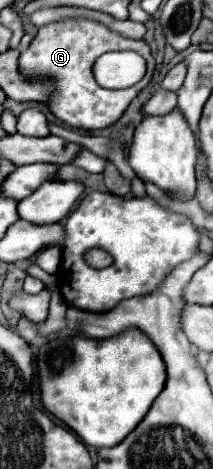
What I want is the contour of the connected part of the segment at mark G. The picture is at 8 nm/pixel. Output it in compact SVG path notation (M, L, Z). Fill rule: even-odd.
M64 19L58 23L50 23L38 29L36 37L28 45L26 51L20 53L18 59L18 69L22 77L48 77L50 83L54 85L54 91L50 95L48 109L52 111L54 117L58 117L62 123L74 127L74 129L104 129L114 125L126 107L132 103L132 99L150 83L152 73L154 73L154 57L150 53L150 47L140 39L128 39L122 35L112 33L108 27L88 21L88 19ZM130 49L140 53L148 61L148 71L144 79L130 87L130 89L110 90L102 89L94 75L92 75L92 65L94 61L106 53L106 51L122 51Z

